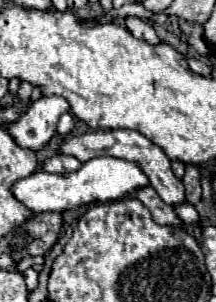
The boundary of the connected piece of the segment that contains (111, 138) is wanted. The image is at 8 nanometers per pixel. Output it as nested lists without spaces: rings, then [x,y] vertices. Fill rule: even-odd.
[[[98,130],[98,132],[88,132],[88,134],[82,134],[82,136],[74,136],[74,138],[64,138],[58,146],[58,152],[60,154],[70,154],[74,158],[78,158],[82,164],[86,160],[92,160],[92,158],[98,158],[98,156],[114,156],[114,158],[124,158],[124,160],[130,160],[134,164],[138,164],[142,168],[142,172],[146,172],[148,180],[150,180],[150,186],[158,192],[158,196],[174,206],[174,204],[180,204],[184,202],[184,186],[182,182],[172,174],[172,168],[170,168],[170,160],[168,156],[156,146],[152,144],[144,134],[136,132],[136,130]]]

